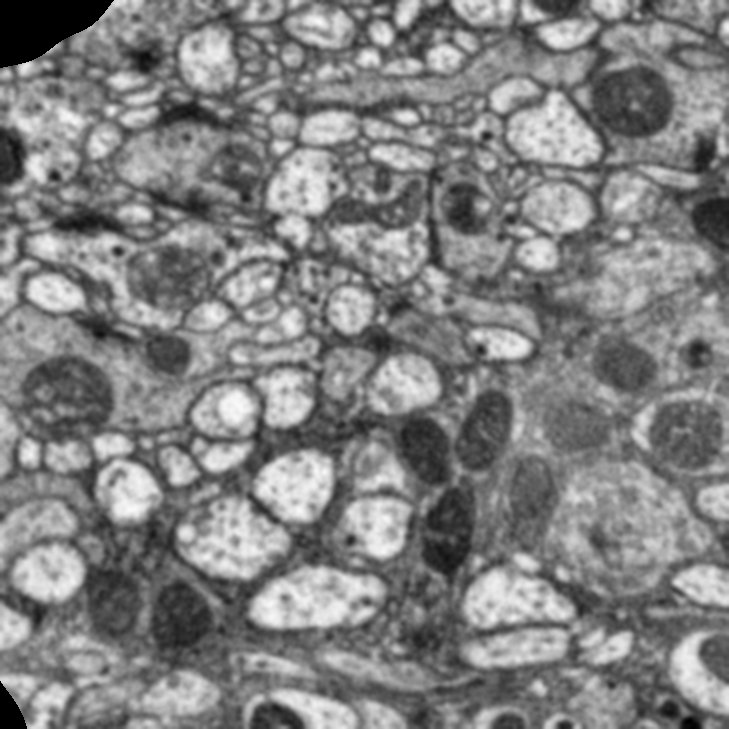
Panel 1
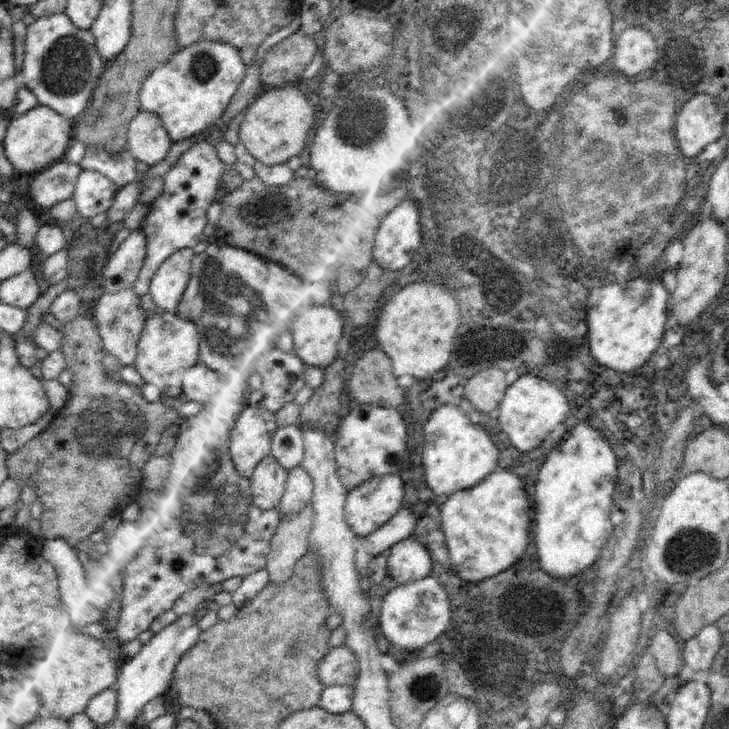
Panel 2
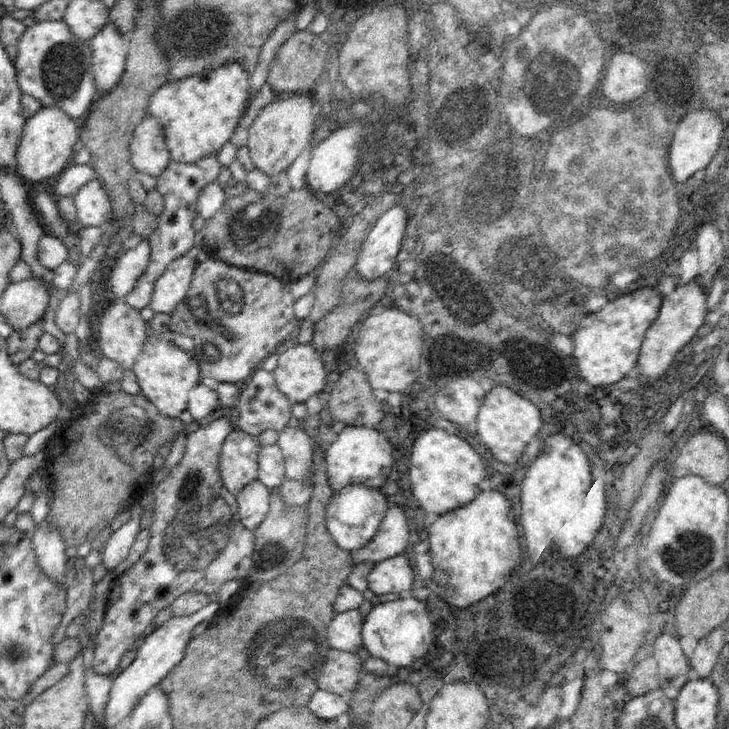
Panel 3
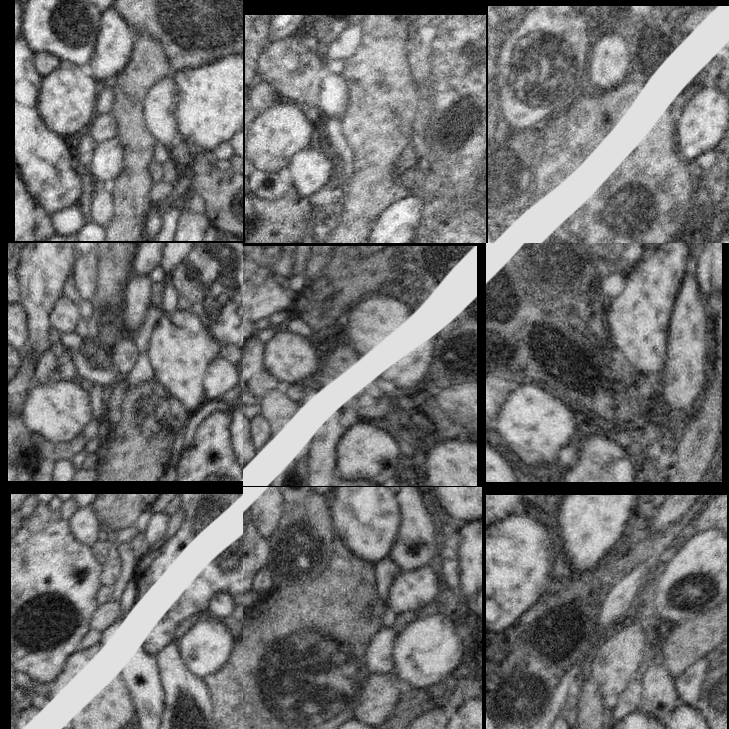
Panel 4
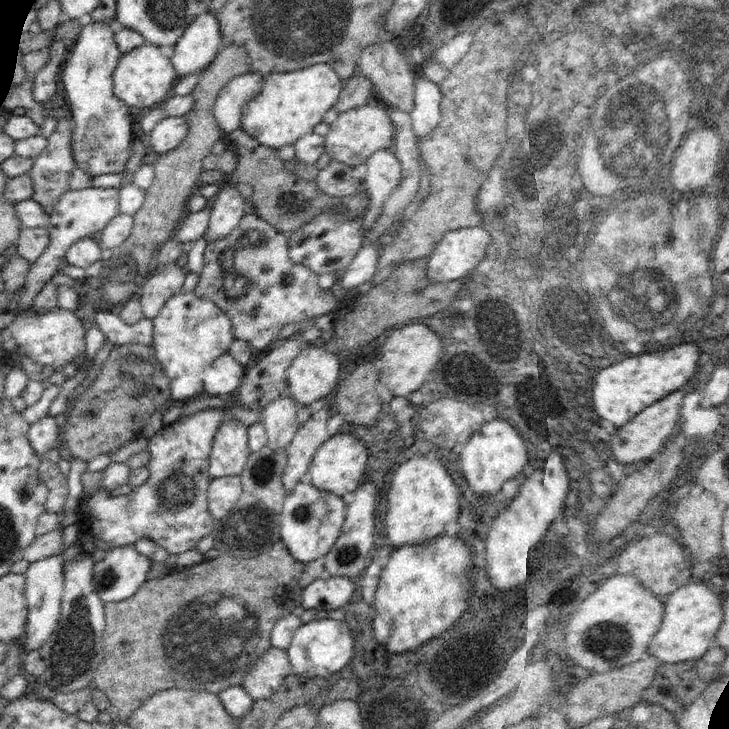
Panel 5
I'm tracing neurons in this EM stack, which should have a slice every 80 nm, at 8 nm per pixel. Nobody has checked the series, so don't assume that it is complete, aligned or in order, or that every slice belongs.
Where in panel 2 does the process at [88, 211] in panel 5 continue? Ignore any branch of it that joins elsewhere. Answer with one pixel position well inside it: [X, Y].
[21, 291]

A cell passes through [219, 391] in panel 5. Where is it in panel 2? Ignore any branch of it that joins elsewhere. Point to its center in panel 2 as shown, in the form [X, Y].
[201, 384]

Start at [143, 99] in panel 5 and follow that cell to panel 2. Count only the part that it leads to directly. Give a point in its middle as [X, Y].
[33, 142]

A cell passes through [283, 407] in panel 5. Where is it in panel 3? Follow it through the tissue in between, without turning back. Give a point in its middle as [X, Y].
[296, 444]

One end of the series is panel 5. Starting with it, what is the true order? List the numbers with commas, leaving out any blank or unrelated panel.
5, 4, 1, 3, 2

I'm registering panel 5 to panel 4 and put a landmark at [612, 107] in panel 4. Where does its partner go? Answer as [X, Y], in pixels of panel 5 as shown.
[681, 213]

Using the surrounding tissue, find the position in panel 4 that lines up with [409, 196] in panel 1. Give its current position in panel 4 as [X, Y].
[216, 249]

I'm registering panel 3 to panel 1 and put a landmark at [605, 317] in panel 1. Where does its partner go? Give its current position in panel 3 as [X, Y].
[408, 122]

